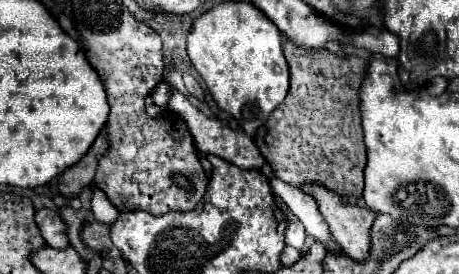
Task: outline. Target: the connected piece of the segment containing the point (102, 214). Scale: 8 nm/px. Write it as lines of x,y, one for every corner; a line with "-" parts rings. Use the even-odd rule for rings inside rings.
93,190
93,200
91,200
91,210
95,214
95,218
105,224
107,228
115,222
115,218
119,216
117,208
109,202
109,198
105,196
105,192
101,190

